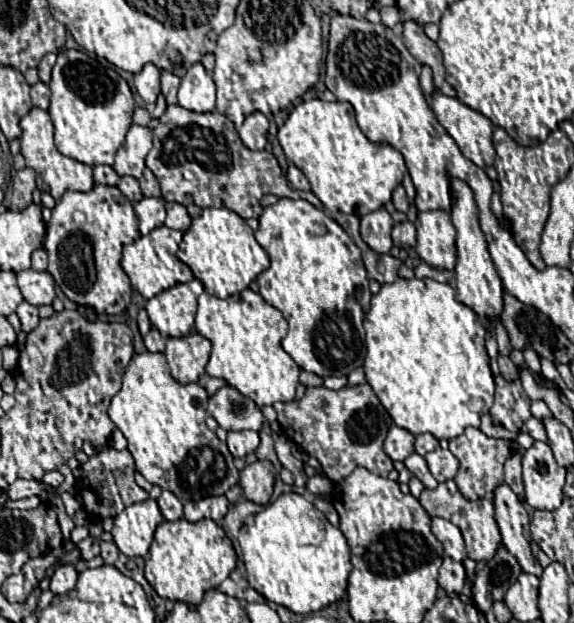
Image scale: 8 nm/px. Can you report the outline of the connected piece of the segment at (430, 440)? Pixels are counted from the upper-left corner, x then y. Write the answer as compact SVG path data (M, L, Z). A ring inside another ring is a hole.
M420 434L420 436L416 436L416 444L414 446L416 446L418 454L428 454L428 452L436 450L440 446L440 442L432 434Z

